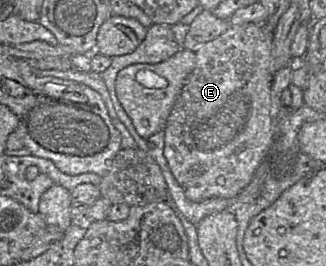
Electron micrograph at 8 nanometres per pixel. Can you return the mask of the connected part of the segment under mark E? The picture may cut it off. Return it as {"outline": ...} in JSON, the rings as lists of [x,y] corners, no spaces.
{"outline":[[[249,23],[245,25],[230,25],[227,30],[200,46],[196,51],[195,67],[186,79],[184,86],[177,97],[168,116],[164,132],[164,156],[178,185],[183,189],[186,198],[192,202],[202,202],[212,198],[232,199],[244,190],[252,180],[254,172],[274,141],[274,125],[271,117],[271,49],[273,41],[273,28],[267,24]]]}

